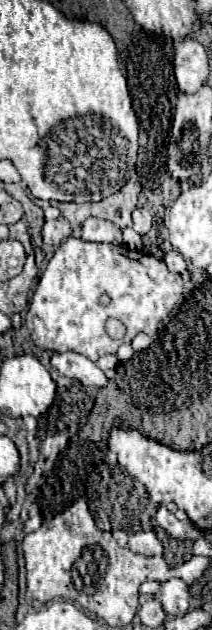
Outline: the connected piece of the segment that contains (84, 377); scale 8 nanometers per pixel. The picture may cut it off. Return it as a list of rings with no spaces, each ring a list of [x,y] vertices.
[[[62,352],[62,354],[52,354],[50,358],[52,368],[56,368],[62,376],[74,378],[86,386],[104,386],[108,382],[108,378],[104,376],[104,372],[86,356],[78,354],[78,352]]]

